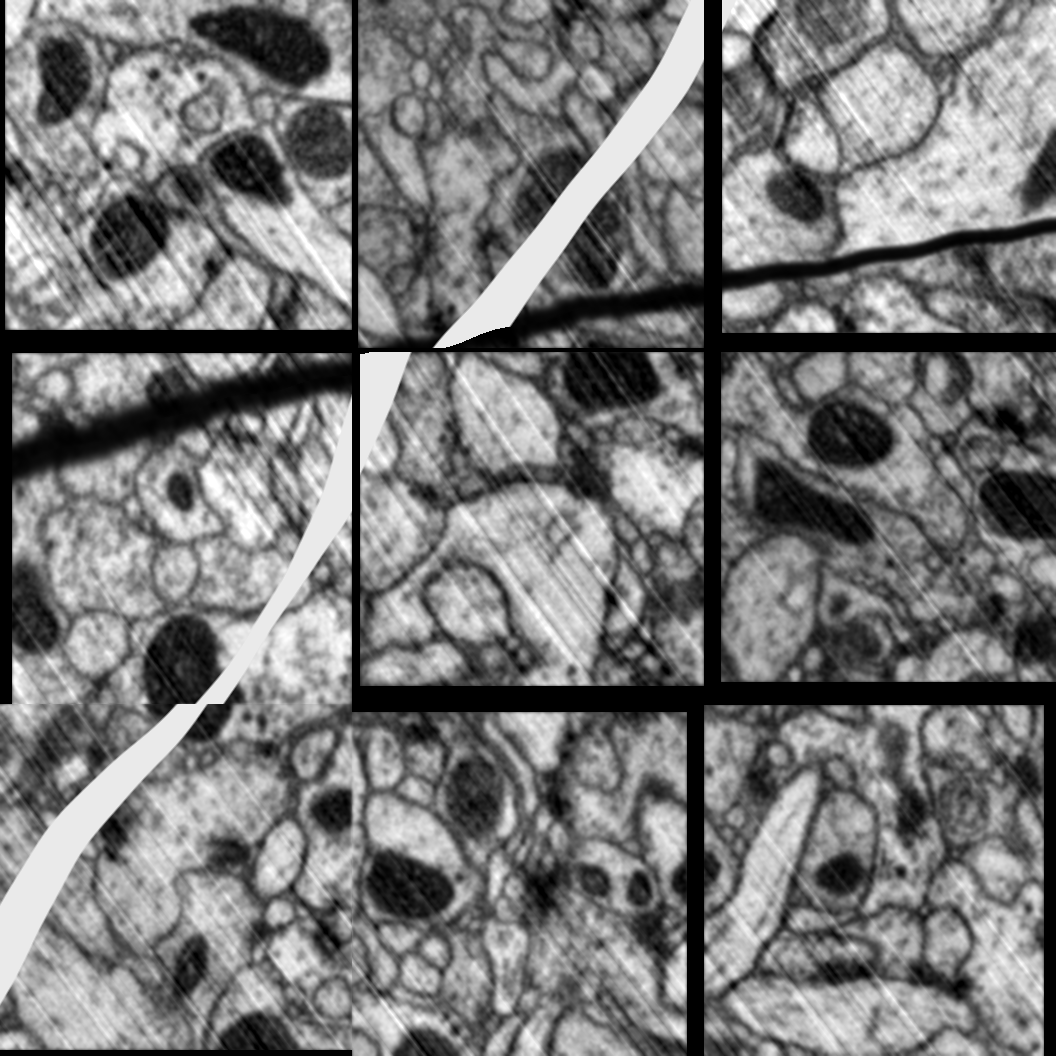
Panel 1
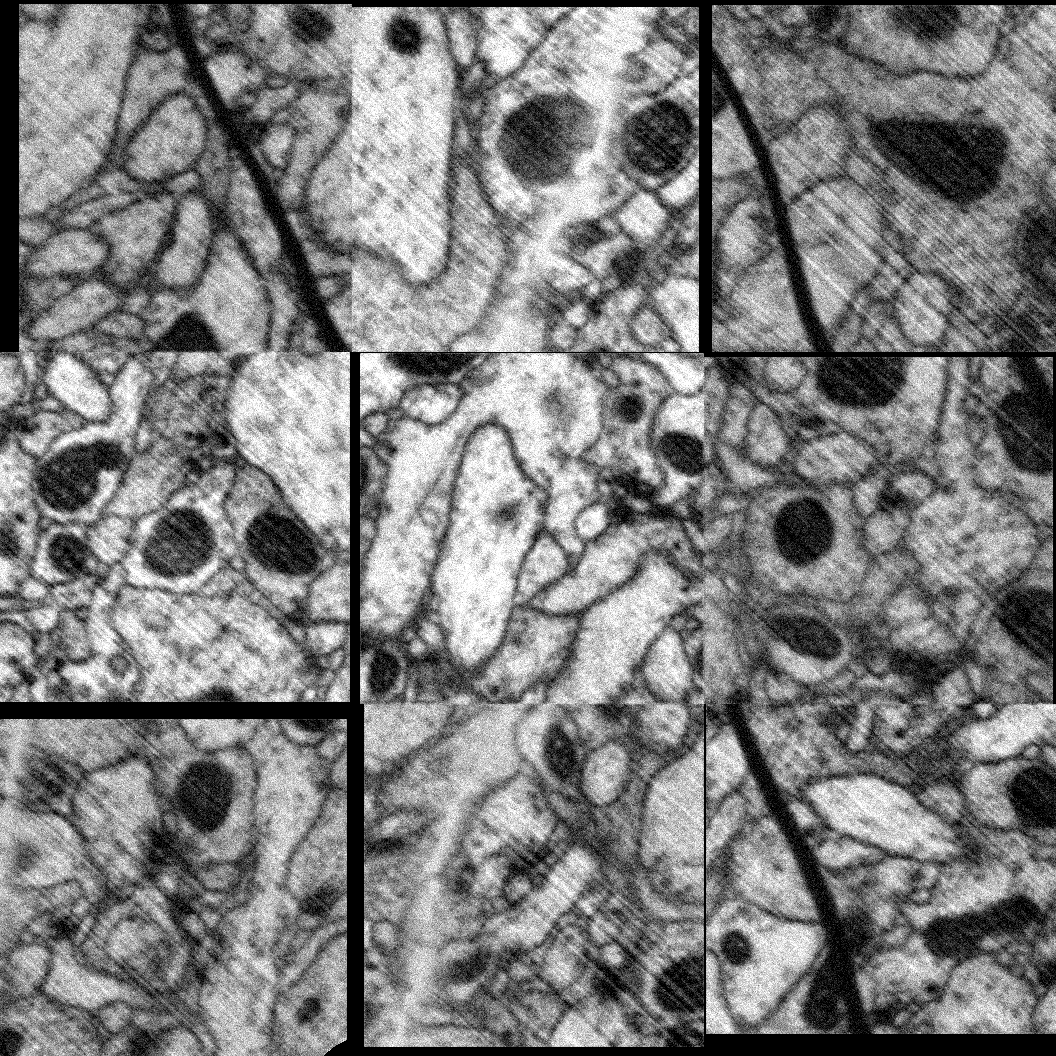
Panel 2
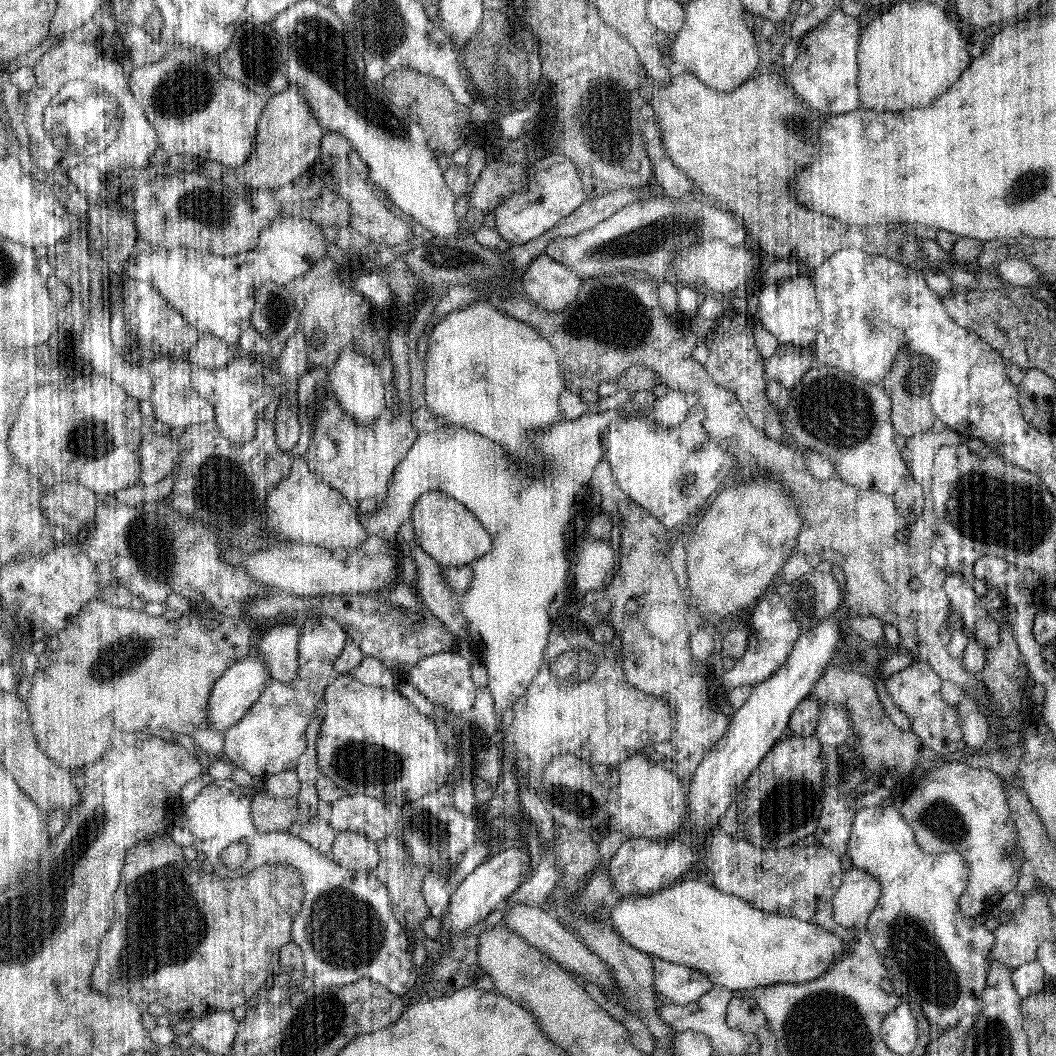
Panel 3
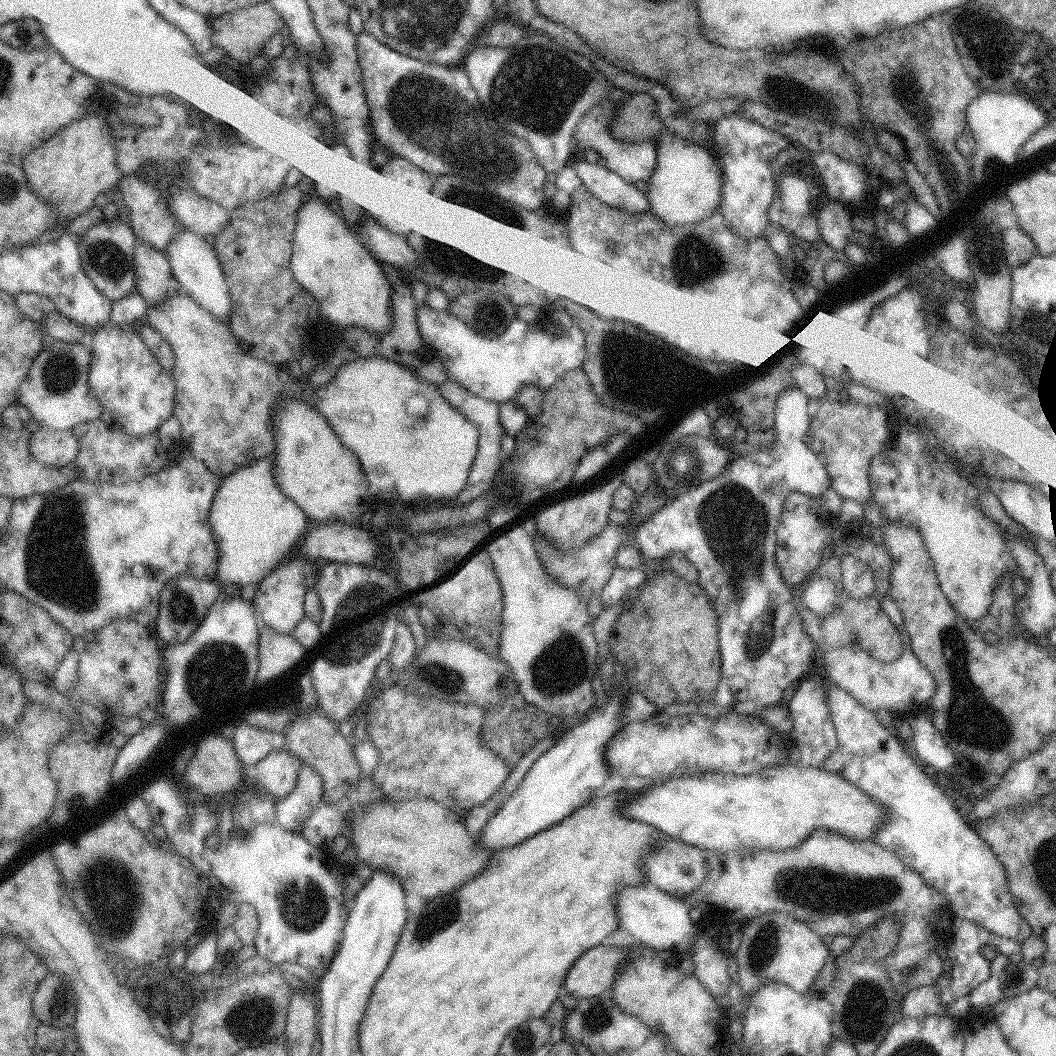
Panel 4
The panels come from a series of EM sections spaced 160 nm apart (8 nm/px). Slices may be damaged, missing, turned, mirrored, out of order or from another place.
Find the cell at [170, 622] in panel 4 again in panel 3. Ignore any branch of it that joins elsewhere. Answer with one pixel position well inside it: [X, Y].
[281, 648]

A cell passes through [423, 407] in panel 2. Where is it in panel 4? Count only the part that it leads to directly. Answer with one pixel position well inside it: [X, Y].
[814, 736]

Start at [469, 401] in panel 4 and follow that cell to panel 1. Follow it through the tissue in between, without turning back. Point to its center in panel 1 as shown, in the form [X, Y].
[627, 602]

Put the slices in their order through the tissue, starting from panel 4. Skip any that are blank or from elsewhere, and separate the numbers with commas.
4, 1, 3, 2

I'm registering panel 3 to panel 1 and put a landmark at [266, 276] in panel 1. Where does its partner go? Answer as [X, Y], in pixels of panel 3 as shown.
[308, 136]

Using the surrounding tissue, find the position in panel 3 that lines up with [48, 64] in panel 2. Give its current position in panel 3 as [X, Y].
[548, 430]

